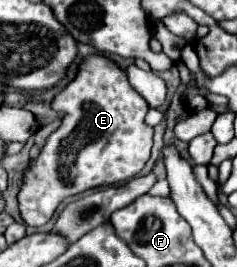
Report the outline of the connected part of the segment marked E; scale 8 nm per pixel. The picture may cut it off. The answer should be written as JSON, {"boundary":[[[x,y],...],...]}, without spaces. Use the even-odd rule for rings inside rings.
{"boundary":[[[88,56],[82,62],[76,78],[52,100],[52,108],[58,112],[64,112],[62,124],[48,138],[42,152],[34,160],[30,160],[18,192],[20,216],[26,224],[46,224],[52,218],[52,214],[58,210],[58,206],[70,196],[82,194],[98,186],[118,184],[134,178],[148,162],[150,150],[152,150],[154,130],[144,124],[148,102],[130,86],[126,72],[120,70],[108,58]]]}

